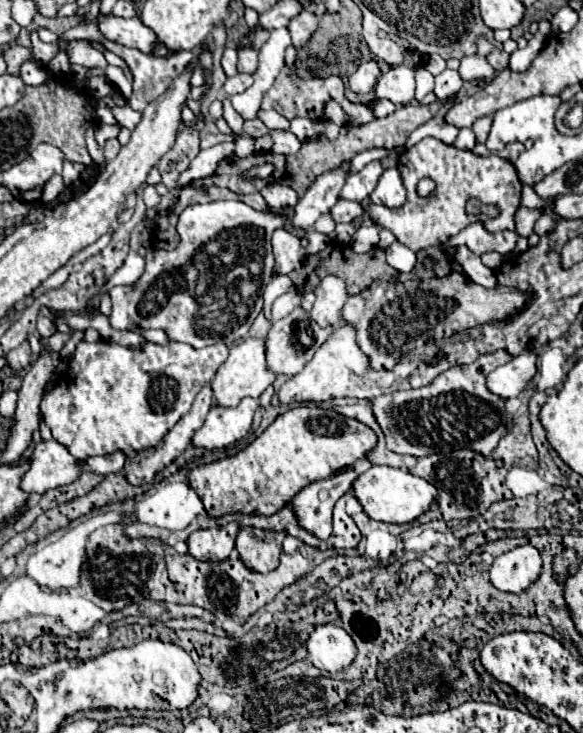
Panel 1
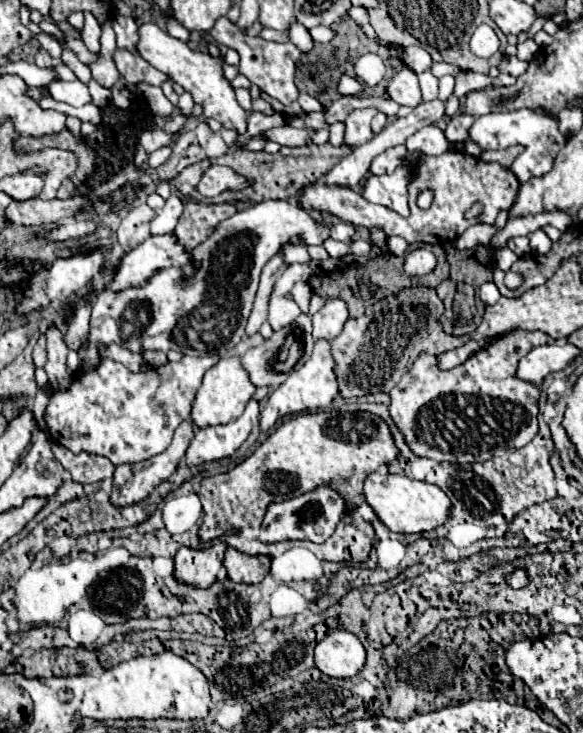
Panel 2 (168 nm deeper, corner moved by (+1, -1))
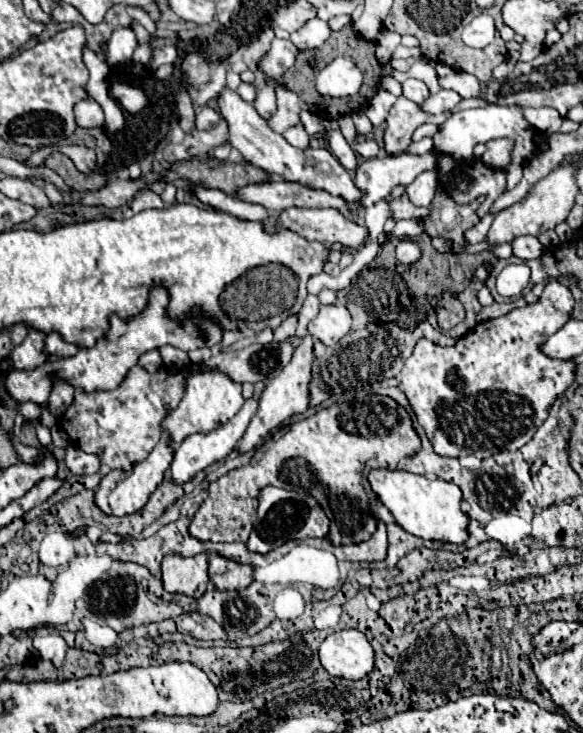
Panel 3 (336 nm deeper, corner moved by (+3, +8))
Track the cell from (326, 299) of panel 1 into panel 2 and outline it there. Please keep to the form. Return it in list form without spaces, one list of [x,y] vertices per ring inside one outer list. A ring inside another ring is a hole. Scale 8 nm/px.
[[[327,298],[325,306],[317,314],[311,316],[313,338],[333,340],[341,332],[347,318],[349,318],[347,304],[341,298]]]

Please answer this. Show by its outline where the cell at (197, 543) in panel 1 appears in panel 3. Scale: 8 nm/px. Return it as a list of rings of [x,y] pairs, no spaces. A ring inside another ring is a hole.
[[[205,553],[195,557],[179,557],[179,555],[165,557],[161,563],[161,573],[163,587],[169,593],[181,593],[199,599],[209,585]]]

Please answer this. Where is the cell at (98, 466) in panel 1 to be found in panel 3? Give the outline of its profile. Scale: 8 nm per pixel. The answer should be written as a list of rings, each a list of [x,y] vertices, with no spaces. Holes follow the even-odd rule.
[[[69,445],[65,451],[65,463],[73,475],[93,475],[101,469],[101,463],[95,455],[81,451],[75,445]]]

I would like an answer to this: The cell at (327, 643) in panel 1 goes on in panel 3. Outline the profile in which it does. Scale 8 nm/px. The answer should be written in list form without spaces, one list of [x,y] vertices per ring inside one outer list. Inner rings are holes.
[[[343,629],[321,643],[319,659],[329,675],[357,681],[373,671],[375,651],[361,631]]]

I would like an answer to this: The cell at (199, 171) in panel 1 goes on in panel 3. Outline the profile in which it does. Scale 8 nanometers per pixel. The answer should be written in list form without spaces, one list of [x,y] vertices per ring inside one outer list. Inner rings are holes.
[[[265,81],[263,89],[259,89],[253,107],[255,107],[257,113],[259,113],[261,117],[265,117],[265,119],[275,113],[275,109],[277,109],[277,107],[275,107],[275,85],[271,85],[271,81]]]

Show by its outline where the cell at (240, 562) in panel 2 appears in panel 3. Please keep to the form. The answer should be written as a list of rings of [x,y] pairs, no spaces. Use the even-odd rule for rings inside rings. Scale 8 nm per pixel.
[[[209,555],[209,579],[215,589],[223,591],[243,591],[253,579],[253,569],[249,565],[239,565],[231,559]]]

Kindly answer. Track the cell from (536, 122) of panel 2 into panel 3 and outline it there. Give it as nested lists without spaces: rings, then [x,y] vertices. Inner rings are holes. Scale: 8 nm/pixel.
[[[489,105],[483,109],[455,111],[455,113],[451,113],[451,117],[445,123],[439,125],[439,131],[433,135],[433,141],[435,141],[435,149],[439,149],[441,153],[447,153],[447,155],[455,157],[457,161],[471,161],[473,159],[473,147],[477,143],[487,143],[489,139],[497,139],[497,137],[511,137],[515,141],[513,163],[527,165],[537,153],[537,145],[533,143],[535,131],[523,119],[519,107],[515,107],[515,105],[511,105],[511,107]]]

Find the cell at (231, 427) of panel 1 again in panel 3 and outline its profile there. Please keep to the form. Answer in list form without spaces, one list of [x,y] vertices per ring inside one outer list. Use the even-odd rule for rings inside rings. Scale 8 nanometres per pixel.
[[[247,399],[245,405],[241,407],[241,411],[239,411],[233,419],[229,419],[225,425],[217,427],[215,431],[211,431],[211,433],[207,433],[207,435],[195,433],[195,435],[187,437],[181,445],[177,445],[177,449],[175,449],[175,453],[173,453],[173,463],[171,463],[171,479],[173,479],[177,485],[185,485],[185,483],[189,483],[197,473],[201,473],[205,467],[209,467],[209,465],[213,465],[213,463],[225,459],[225,457],[235,449],[237,441],[243,437],[247,425],[249,425],[249,421],[251,421],[251,417],[253,417],[255,411],[257,411],[255,407],[257,407],[255,399]]]

